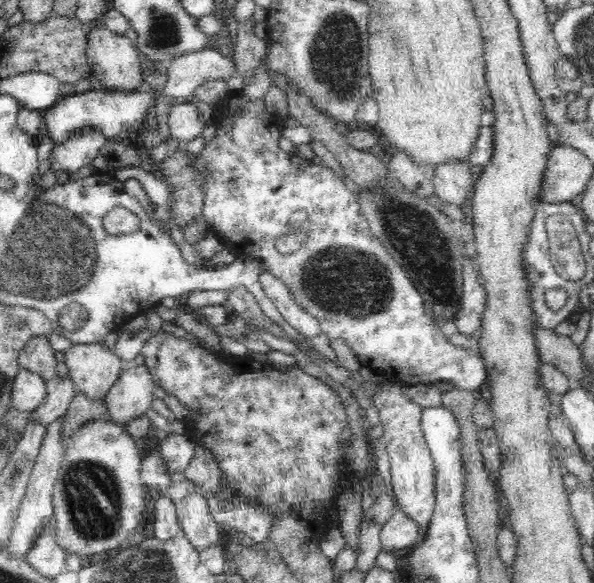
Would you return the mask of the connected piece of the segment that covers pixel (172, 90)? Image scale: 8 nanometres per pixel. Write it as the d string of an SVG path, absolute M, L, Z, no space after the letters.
M205 48L191 52L168 63L167 81L160 95L183 103L205 80L227 81L234 71L234 63L218 50Z

